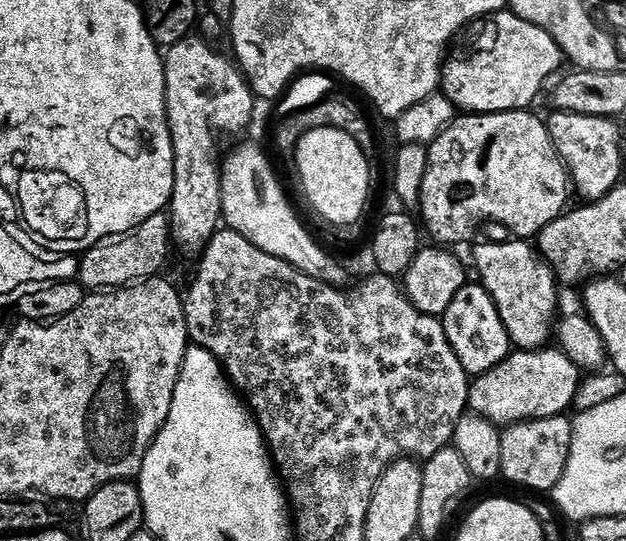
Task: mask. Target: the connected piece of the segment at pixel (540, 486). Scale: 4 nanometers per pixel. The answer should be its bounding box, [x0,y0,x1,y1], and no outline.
[500,415,573,494]

